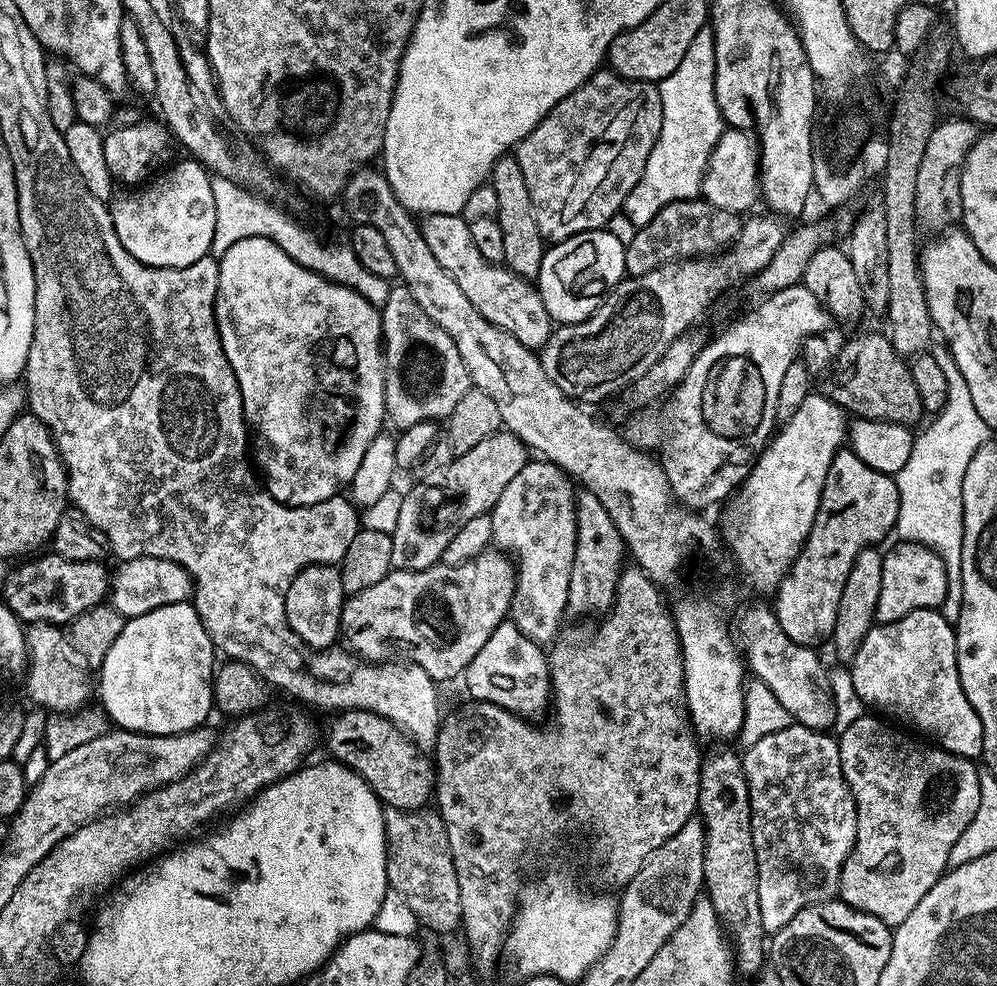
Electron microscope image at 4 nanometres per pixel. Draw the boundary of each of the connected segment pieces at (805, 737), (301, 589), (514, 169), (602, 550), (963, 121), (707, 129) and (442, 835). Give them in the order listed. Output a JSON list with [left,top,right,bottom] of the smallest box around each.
[[742,722,858,934],[286,564,346,650],[490,155,546,278],[567,490,626,616],[916,118,978,228],[622,27,726,227],[384,808,462,932]]

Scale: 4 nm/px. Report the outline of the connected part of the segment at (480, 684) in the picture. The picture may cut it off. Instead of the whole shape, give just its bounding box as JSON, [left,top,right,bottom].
[462,618,550,718]

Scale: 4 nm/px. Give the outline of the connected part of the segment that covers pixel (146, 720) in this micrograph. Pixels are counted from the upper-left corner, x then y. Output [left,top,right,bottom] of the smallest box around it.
[98,603,218,736]

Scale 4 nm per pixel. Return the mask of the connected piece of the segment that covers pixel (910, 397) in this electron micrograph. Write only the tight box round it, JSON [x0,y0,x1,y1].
[823,331,925,426]

